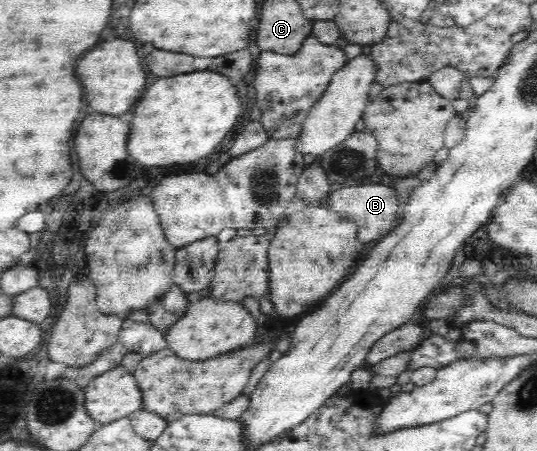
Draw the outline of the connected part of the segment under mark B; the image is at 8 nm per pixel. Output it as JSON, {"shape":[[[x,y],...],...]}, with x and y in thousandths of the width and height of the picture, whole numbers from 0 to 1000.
{"shape":[[[657,410],[642,412],[615,428],[611,448],[628,472],[654,481],[669,499],[669,530],[672,534],[698,534],[713,528],[739,499],[739,463],[743,446],[728,415],[721,410]]]}

